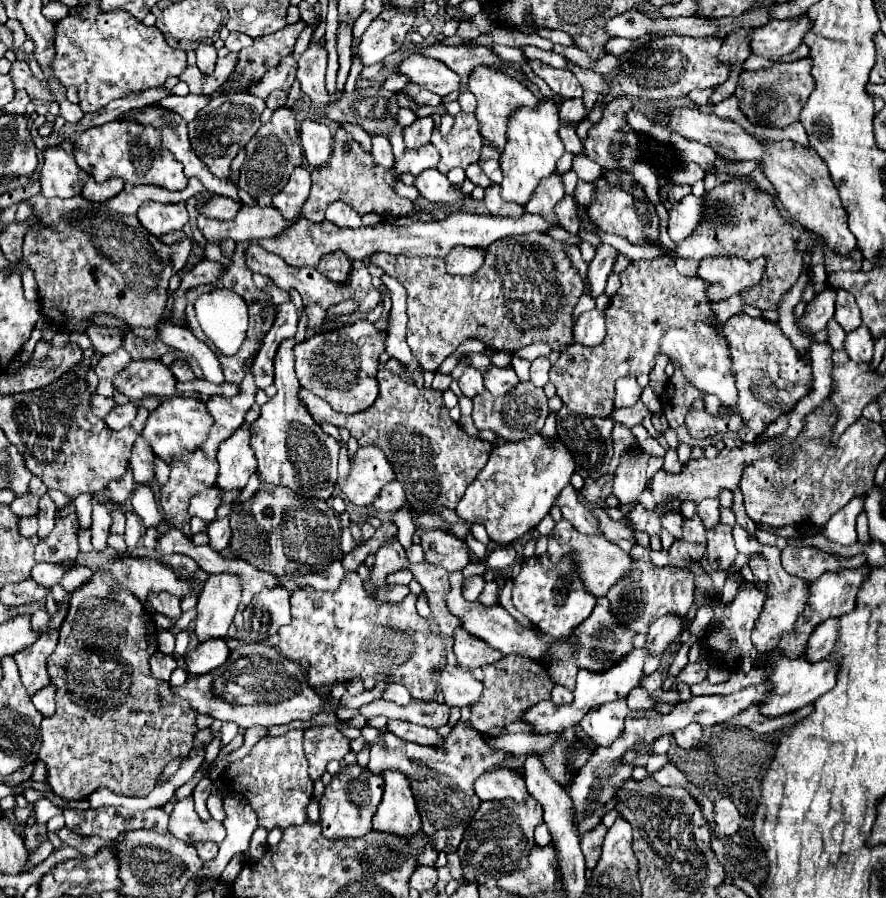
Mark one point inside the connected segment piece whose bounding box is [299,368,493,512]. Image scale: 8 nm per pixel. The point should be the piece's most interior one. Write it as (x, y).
(434, 459)

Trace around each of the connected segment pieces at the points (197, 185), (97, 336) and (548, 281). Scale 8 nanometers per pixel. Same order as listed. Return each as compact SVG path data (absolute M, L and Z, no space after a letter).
M189 178L189 184L185 190L177 190L171 192L167 188L161 186L135 186L135 184L125 184L123 192L117 194L113 200L107 200L105 206L119 212L119 214L135 214L137 208L145 202L145 200L153 200L153 202L163 202L163 204L177 204L177 202L187 202L189 198L193 198L195 194L205 192L205 186L197 180L197 178Z
M89 326L87 328L87 336L93 342L93 348L99 350L101 354L109 354L113 350L117 350L121 346L123 340L123 330L119 328L109 328L109 326Z
M525 234L525 236L505 236L495 240L485 250L485 260L481 270L471 276L451 276L445 272L445 260L433 256L389 256L375 254L371 258L387 276L399 280L407 290L407 344L413 356L419 360L423 370L435 372L441 362L451 356L461 342L467 338L477 338L493 350L515 352L523 346L545 342L553 350L561 350L573 344L571 336L571 310L579 302L585 284L571 264L561 242L555 242L547 234Z

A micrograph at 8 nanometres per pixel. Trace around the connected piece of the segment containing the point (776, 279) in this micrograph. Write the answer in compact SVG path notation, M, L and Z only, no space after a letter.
M723 182L713 190L707 190L703 194L705 202L705 218L701 224L697 224L693 236L689 236L685 242L675 244L673 248L663 246L659 240L653 242L653 246L659 246L673 258L691 258L691 260L701 260L707 256L739 256L745 260L751 258L765 258L765 280L761 284L755 284L753 288L747 288L745 292L739 292L745 304L763 308L763 310L777 310L777 302L781 296L797 282L801 270L803 270L803 256L813 254L815 246L821 242L823 244L823 256L825 256L825 270L827 272L837 272L837 270L861 270L861 250L853 250L849 256L839 256L837 252L829 250L821 236L813 232L781 232L781 216L779 208L775 206L775 194L761 192L753 188L747 182Z

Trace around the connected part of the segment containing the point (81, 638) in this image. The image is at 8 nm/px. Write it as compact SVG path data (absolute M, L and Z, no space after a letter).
M95 572L89 584L85 584L79 590L71 592L71 606L69 606L69 614L65 618L65 622L71 624L71 632L59 632L59 644L57 644L53 656L49 656L49 664L47 664L51 684L57 688L57 694L55 694L57 708L55 708L53 716L43 718L43 722L41 722L39 730L41 730L41 736L43 736L43 746L41 746L41 752L39 752L39 760L45 762L45 766L47 766L45 784L57 796L67 798L67 800L85 800L91 792L95 792L101 786L105 786L105 788L109 788L109 790L113 790L115 794L121 794L121 796L147 796L155 788L159 776L163 774L163 768L171 760L185 758L191 752L193 736L197 734L197 726L195 726L197 714L189 708L189 704L185 700L179 700L177 696L173 696L167 682L157 682L151 676L149 658L157 652L157 628L153 624L153 618L149 616L149 612L143 608L143 604L131 592L125 592L123 586L119 586L119 592L111 592L109 584L115 584L115 580L109 576L109 572Z

